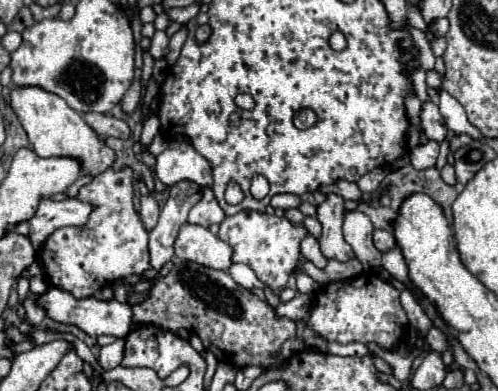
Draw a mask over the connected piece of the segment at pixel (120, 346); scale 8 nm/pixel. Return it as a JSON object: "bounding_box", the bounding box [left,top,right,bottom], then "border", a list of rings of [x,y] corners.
{"bounding_box":[98,339,124,369],"border":[[[116,339],[112,345],[106,345],[102,347],[100,351],[100,357],[98,357],[98,363],[102,365],[102,369],[114,369],[122,363],[124,359],[124,339]]]}

